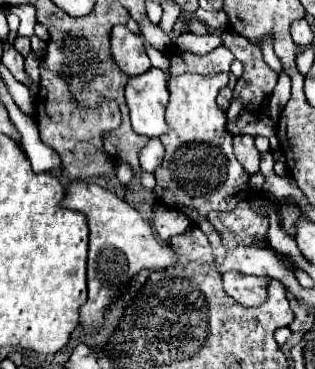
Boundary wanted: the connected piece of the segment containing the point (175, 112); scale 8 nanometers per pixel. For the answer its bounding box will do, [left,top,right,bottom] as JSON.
[154,73,250,215]

